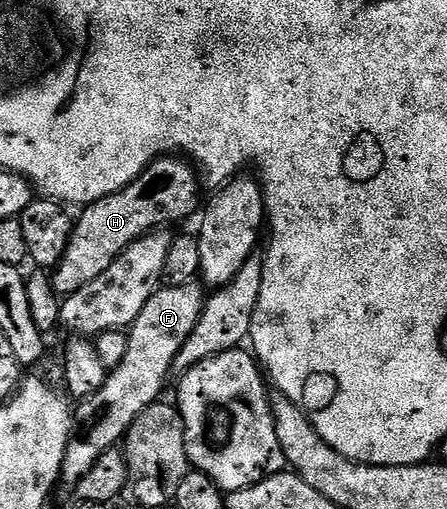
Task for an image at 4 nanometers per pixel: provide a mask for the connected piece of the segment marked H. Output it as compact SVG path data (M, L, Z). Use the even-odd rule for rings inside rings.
M169 154L146 166L146 170L142 170L142 174L122 191L87 205L81 211L84 213L75 217L68 248L54 269L52 284L56 291L61 297L77 292L86 286L86 282L94 282L94 278L98 278L98 274L102 274L102 270L106 270L106 266L110 266L110 262L114 262L114 258L126 250L126 246L147 232L172 226L168 224L176 224L187 216L195 217L202 208L200 184L202 180L197 169L187 159Z

